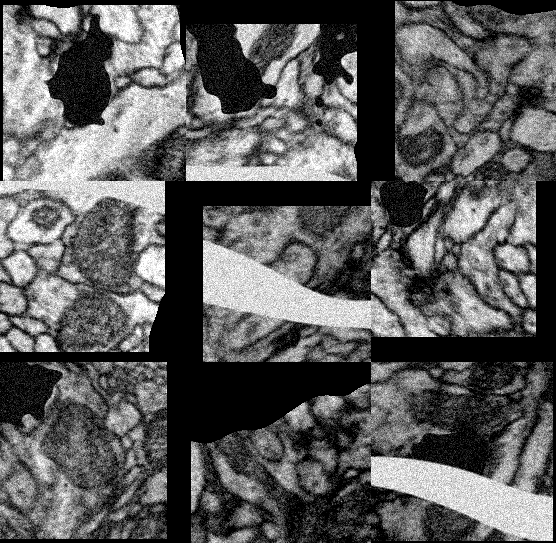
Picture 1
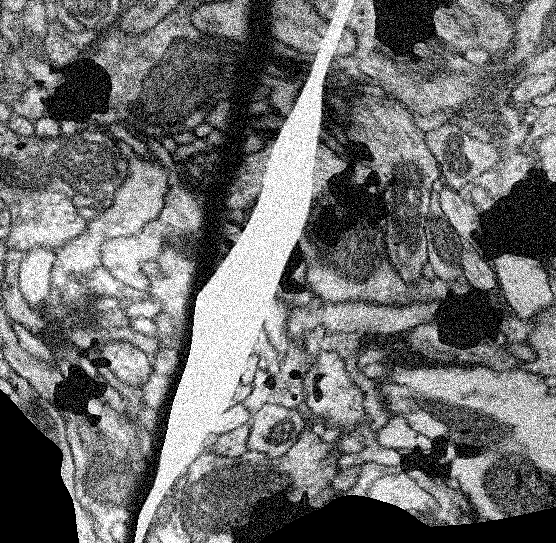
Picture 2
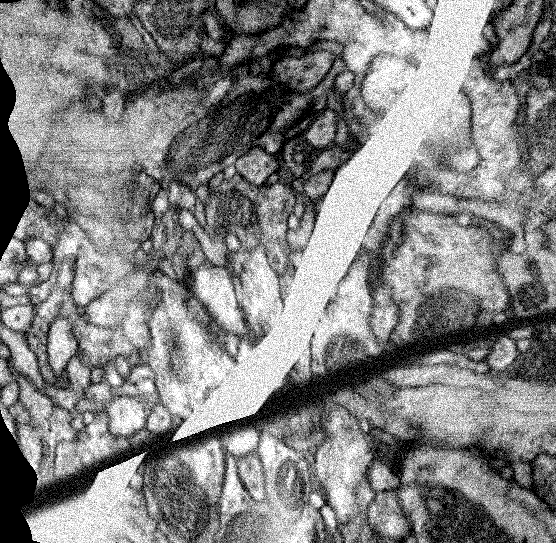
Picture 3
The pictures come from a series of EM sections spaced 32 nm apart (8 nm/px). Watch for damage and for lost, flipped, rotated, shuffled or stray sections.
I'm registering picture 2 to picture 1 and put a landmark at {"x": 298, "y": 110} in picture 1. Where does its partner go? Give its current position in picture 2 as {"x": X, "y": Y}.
{"x": 370, "y": 445}

